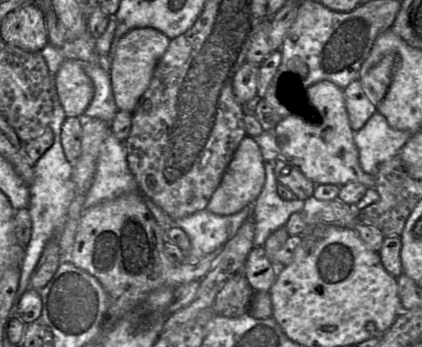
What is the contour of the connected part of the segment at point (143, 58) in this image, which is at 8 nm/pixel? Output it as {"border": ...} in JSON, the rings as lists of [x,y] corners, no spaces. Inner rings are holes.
{"border":[[[134,28],[120,39],[110,68],[112,89],[119,111],[133,113],[170,41],[171,39],[155,28]]]}

